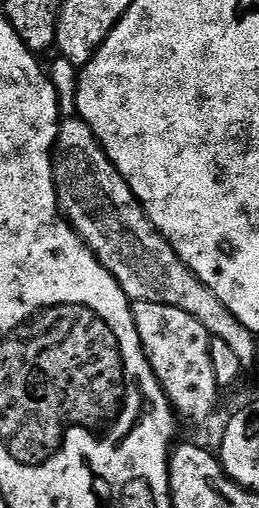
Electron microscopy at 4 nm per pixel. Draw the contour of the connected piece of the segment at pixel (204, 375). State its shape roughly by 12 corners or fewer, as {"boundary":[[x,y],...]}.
{"boundary":[[136,302],[146,359],[185,421],[208,421],[220,387],[211,336],[188,312]]}

